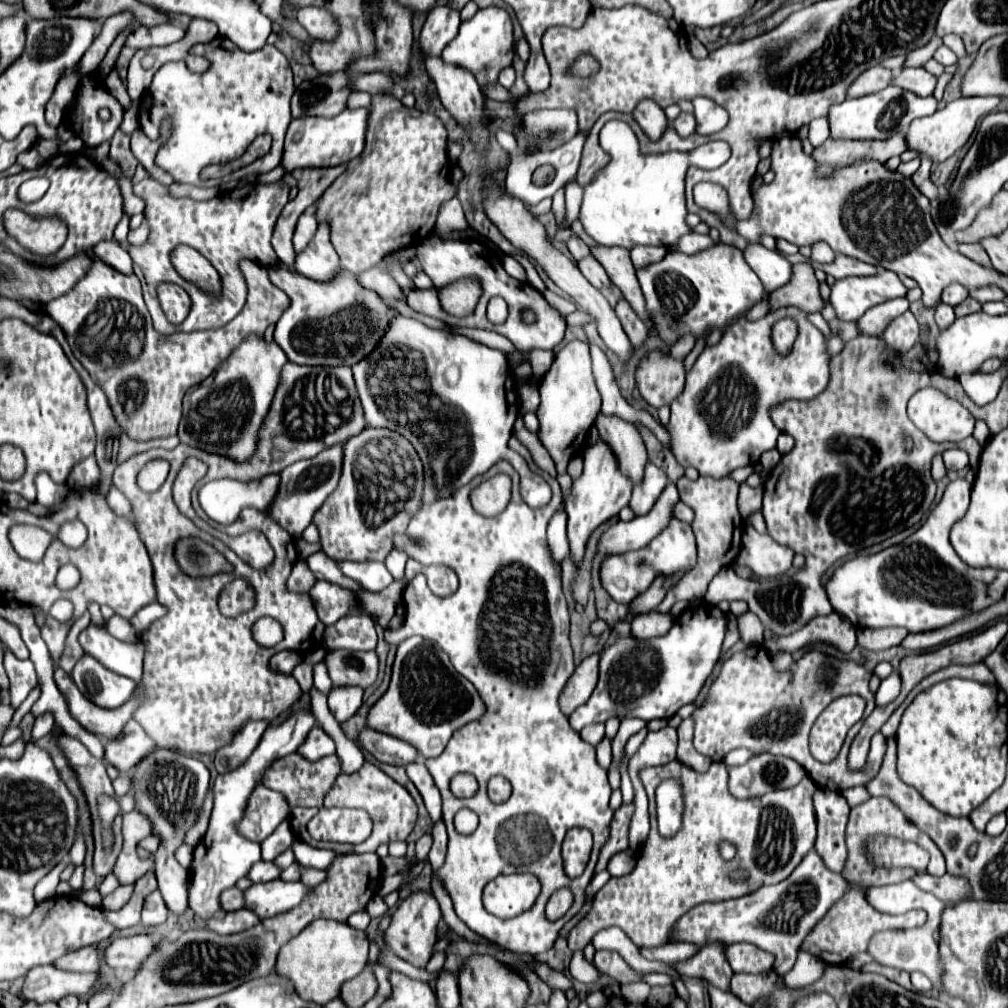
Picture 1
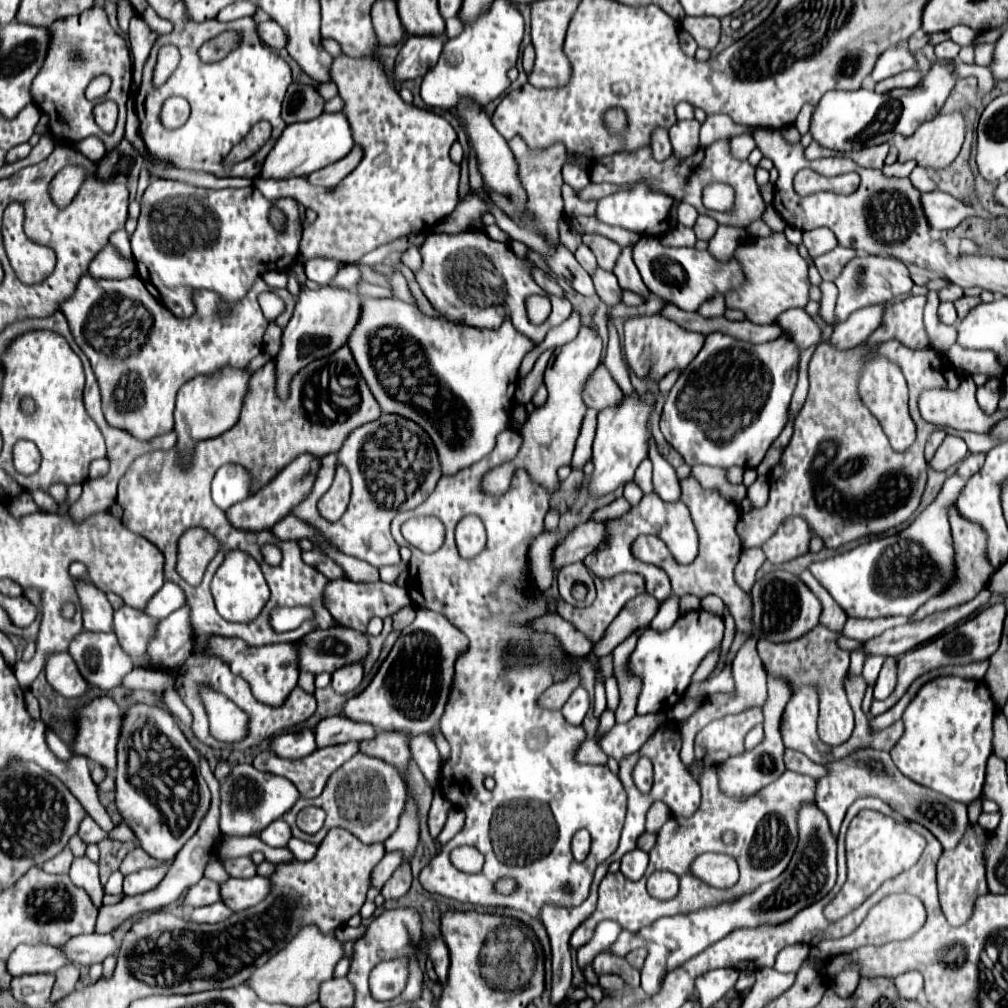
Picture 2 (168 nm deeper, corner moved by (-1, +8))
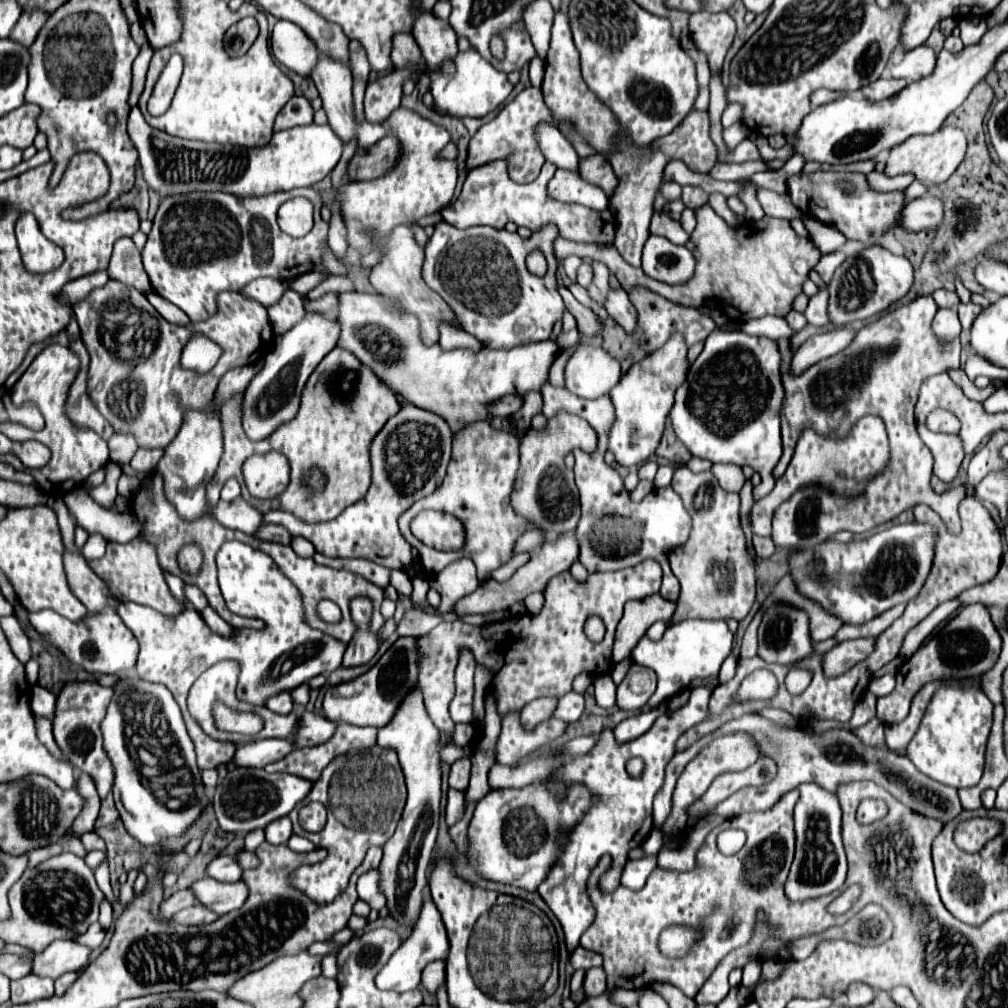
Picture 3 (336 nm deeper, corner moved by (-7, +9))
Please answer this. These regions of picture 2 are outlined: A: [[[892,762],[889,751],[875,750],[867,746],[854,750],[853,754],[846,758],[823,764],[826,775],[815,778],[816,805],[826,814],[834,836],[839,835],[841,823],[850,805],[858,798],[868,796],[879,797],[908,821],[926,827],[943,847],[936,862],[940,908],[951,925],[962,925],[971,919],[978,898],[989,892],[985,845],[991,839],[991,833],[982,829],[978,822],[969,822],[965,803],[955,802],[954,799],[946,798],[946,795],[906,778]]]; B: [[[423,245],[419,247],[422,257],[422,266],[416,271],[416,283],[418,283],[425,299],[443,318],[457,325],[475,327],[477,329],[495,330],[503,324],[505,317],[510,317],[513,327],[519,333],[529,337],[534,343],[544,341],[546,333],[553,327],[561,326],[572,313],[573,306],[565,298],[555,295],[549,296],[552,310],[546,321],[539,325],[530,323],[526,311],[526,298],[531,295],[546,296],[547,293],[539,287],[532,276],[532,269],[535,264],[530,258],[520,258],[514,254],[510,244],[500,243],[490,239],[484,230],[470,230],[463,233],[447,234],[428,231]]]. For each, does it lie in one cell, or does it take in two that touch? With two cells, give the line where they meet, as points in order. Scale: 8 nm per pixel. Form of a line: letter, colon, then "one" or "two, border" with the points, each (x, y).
A: two, border (969, 822), (957, 844), (952, 849), (943, 850)
B: one

